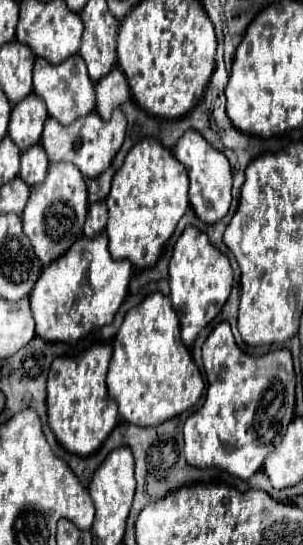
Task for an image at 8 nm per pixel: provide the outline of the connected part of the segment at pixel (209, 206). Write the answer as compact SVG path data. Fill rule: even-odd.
M187 130L179 138L177 146L173 148L173 154L187 170L189 184L191 184L189 202L191 202L191 208L195 210L195 214L207 224L219 222L229 212L229 206L231 206L231 166L229 166L229 160L225 158L225 154L219 152L217 148L213 148L195 130Z

